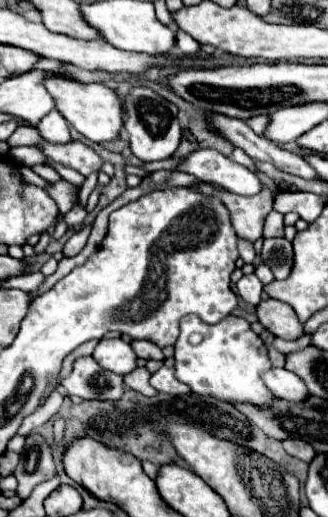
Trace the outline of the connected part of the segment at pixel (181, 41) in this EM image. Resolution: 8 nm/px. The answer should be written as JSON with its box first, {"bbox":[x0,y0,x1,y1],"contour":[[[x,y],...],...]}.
{"bbox":[176,32,202,55],"contour":[[[176,32],[176,44],[180,52],[186,55],[196,55],[202,53],[200,44],[192,36],[188,36],[186,32]]]}

